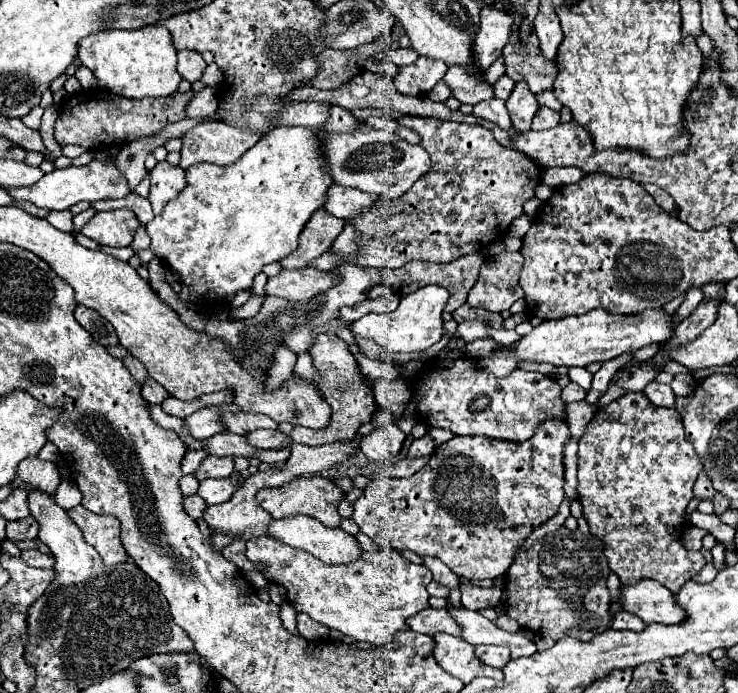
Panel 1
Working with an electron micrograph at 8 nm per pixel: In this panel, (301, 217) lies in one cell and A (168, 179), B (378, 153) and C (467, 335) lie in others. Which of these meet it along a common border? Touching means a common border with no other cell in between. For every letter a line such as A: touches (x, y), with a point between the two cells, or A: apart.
A: touches (175, 196)
B: touches (325, 160)
C: apart

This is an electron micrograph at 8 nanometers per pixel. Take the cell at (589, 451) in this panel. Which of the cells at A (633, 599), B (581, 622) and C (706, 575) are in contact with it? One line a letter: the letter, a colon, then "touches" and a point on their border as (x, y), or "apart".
A: touches (654, 580)
B: touches (607, 560)
C: touches (703, 566)

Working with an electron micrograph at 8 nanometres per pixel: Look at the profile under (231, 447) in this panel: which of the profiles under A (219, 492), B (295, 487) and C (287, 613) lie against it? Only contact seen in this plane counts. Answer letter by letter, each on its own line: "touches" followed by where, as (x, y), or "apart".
A: apart
B: apart
C: apart

